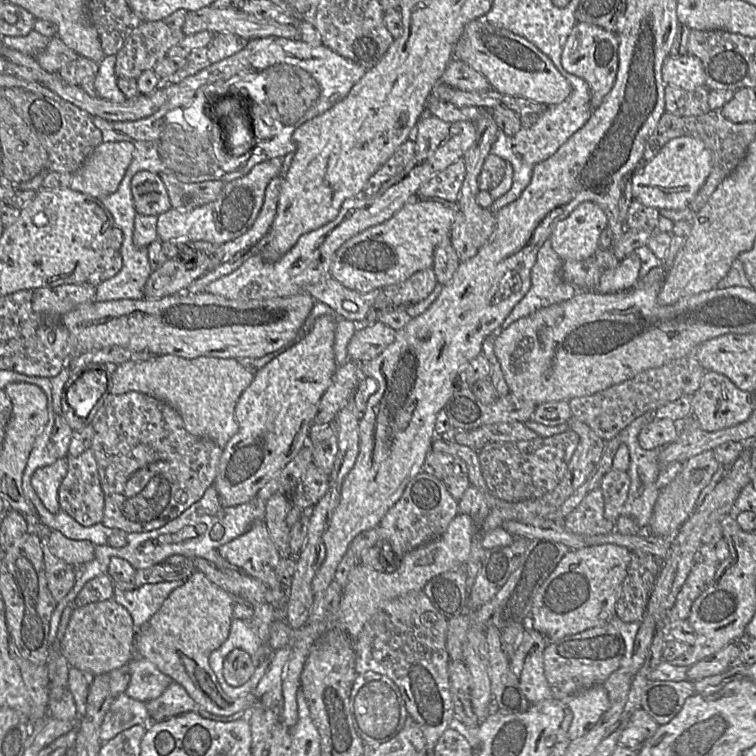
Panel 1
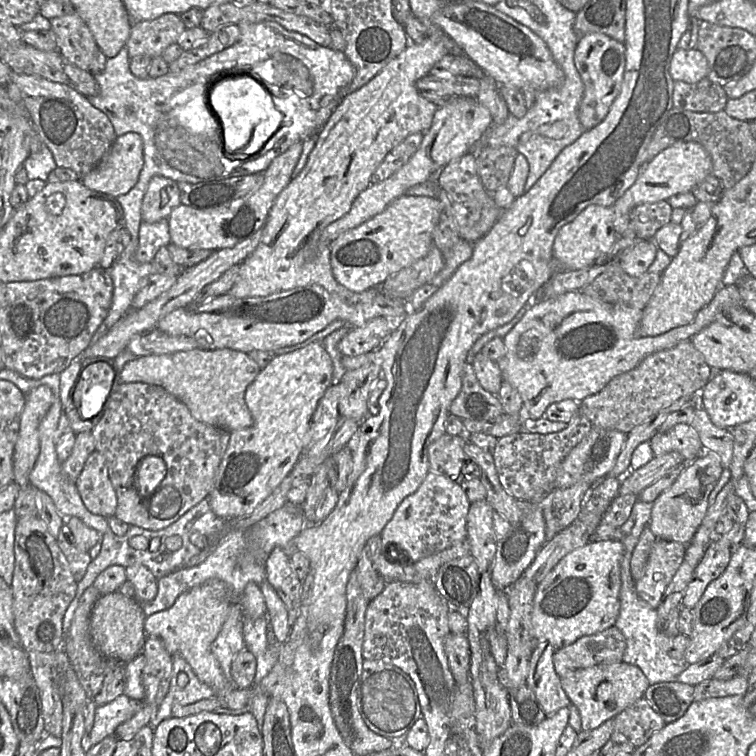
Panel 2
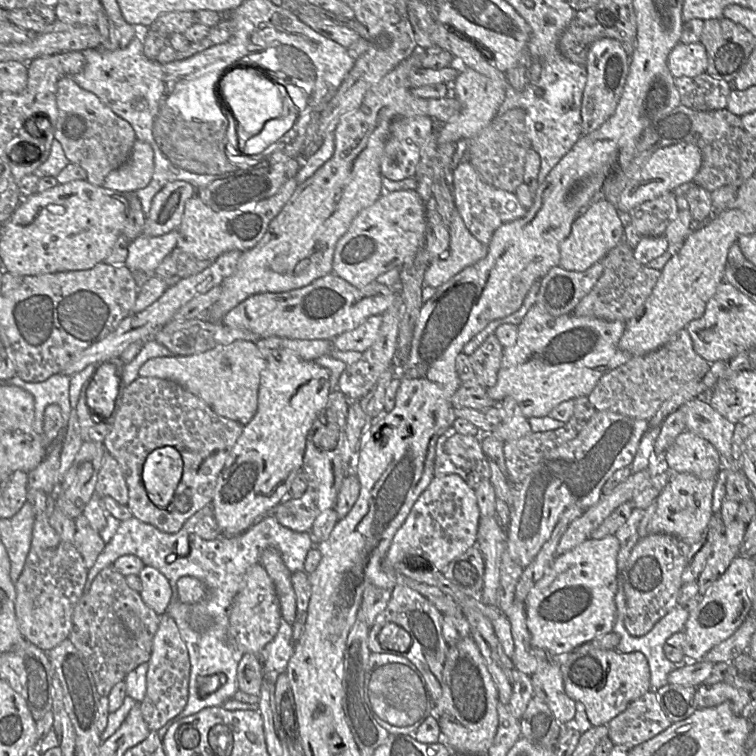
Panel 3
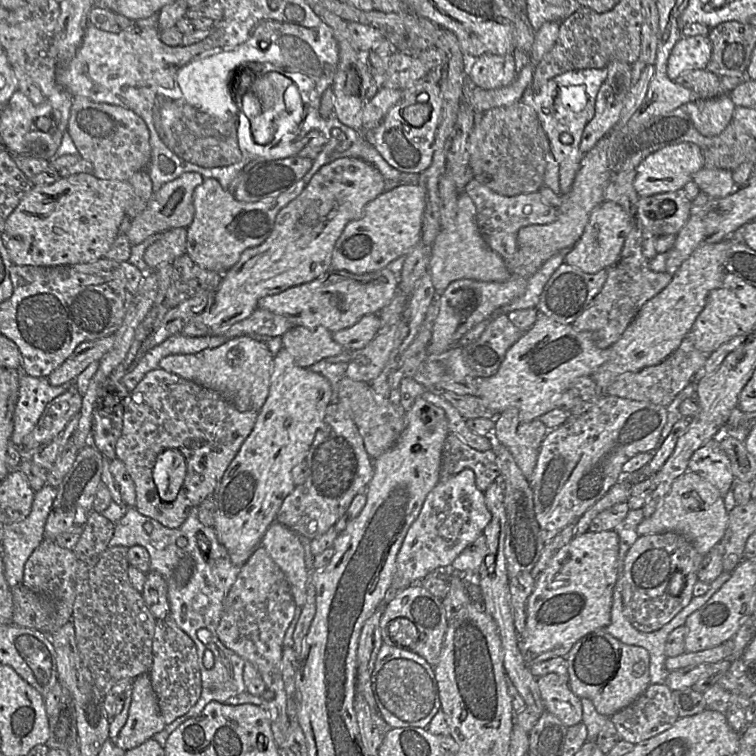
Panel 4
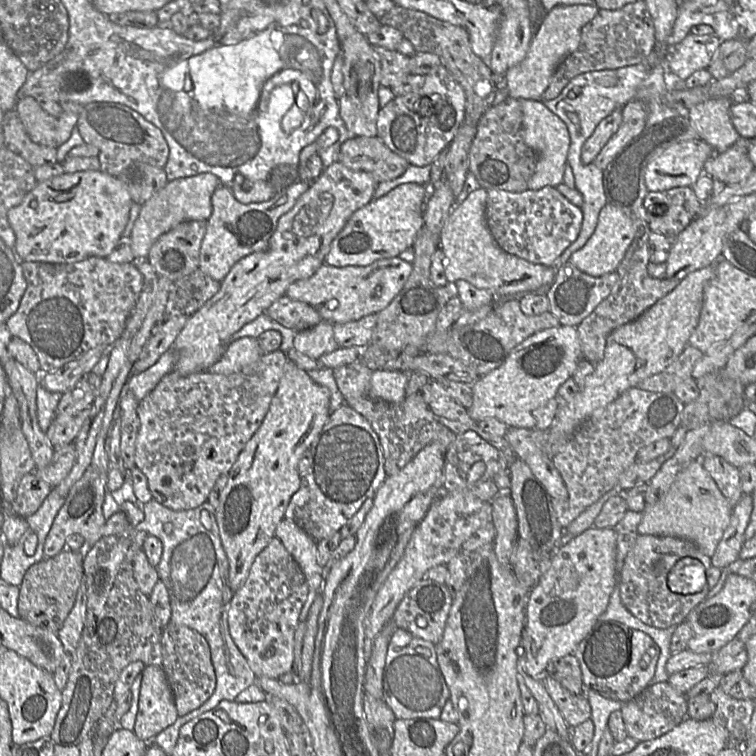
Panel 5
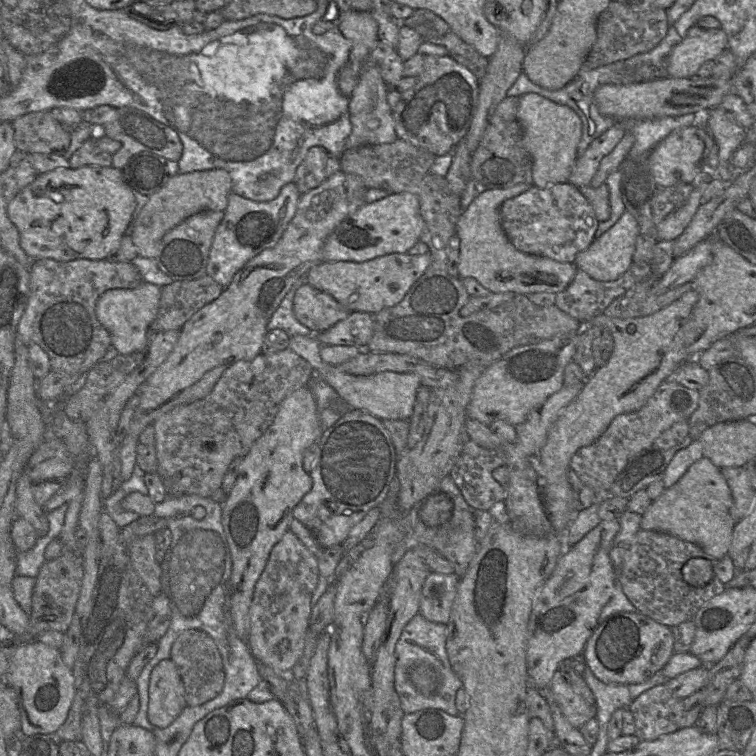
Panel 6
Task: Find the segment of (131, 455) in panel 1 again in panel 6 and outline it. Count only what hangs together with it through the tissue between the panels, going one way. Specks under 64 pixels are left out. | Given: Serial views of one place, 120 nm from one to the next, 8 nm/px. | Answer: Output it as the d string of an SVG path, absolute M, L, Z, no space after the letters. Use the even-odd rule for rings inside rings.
M291 349L274 354L260 353L253 360L239 360L230 365L203 399L178 406L153 422L158 461L158 475L171 495L210 497L221 487L230 463L243 456L276 417L283 400L295 390L310 385L315 377L311 365Z

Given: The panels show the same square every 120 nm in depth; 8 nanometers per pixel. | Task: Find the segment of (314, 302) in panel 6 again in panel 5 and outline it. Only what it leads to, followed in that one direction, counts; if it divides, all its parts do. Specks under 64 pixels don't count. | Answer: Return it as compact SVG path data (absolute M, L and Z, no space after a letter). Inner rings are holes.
M283 295L264 312L282 326L297 332L311 328L322 320L311 305Z

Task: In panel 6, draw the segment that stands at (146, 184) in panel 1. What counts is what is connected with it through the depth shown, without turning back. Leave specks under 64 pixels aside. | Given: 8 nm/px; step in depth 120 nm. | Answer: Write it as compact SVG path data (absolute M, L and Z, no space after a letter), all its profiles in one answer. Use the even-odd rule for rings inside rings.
M225 169L177 174L169 179L160 190L149 196L149 200L137 216L131 238L138 250L138 255L155 259L161 239L168 231L201 211L224 211L231 191L232 180Z

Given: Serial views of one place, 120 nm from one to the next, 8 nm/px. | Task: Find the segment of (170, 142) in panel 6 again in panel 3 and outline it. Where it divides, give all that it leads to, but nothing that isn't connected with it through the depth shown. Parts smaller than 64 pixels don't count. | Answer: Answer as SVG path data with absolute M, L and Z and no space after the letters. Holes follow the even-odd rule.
M69 76L58 81L56 103L58 116L54 139L61 144L69 163L85 170L85 180L95 186L102 186L105 177L128 160L137 140L134 129L95 94L81 88Z

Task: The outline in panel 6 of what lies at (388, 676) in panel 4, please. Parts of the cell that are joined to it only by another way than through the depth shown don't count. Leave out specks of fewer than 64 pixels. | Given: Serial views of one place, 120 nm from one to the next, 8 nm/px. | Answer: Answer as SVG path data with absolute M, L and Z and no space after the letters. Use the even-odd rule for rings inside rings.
M417 613L404 627L395 647L394 687L405 714L435 708L459 715L455 705L462 681L451 668L446 651L447 624L431 622Z

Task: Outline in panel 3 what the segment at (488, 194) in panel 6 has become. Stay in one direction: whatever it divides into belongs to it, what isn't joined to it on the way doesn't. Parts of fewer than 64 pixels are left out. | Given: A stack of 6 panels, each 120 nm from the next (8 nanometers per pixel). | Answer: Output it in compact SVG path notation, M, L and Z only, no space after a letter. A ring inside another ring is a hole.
M454 210L454 219L448 224L449 249L441 258L432 260L424 274L424 284L439 288L461 270L486 257L488 248L477 240L463 219Z

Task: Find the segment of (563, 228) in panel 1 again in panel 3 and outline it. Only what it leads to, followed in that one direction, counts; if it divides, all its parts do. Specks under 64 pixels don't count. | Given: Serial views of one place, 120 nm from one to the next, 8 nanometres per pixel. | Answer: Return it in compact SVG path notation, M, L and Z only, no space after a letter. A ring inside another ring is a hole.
M603 199L581 215L572 225L569 236L560 246L559 265L568 271L583 272L605 256L624 239L623 215L607 199Z

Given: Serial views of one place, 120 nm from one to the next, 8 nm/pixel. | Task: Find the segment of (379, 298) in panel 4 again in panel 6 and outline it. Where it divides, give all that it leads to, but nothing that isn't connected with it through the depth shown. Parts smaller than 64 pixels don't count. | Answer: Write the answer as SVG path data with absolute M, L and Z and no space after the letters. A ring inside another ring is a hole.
M391 253L364 262L323 262L309 270L305 276L305 283L330 294L350 312L375 314L384 308L398 304L423 275L430 262L429 253L422 255Z

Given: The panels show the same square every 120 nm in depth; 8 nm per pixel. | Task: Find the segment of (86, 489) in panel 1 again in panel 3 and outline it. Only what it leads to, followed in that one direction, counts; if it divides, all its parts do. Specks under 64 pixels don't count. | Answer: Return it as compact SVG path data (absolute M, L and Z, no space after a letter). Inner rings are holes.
M105 453L102 459L95 485L95 495L101 498L110 496L122 505L126 505L128 502L128 487L121 468L108 453Z

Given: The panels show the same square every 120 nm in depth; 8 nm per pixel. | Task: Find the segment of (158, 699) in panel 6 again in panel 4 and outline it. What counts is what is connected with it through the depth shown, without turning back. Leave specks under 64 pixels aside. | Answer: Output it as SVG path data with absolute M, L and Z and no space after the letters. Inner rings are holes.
M149 673L140 674L133 680L128 719L118 735L111 739L117 747L127 751L153 738L165 727Z

